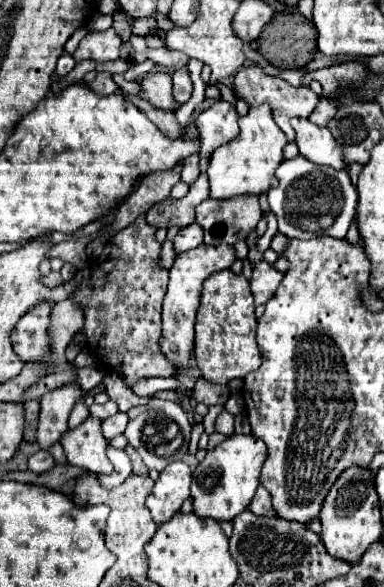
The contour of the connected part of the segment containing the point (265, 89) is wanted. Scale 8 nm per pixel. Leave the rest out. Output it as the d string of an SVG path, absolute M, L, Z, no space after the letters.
M252 65L252 69L250 67L242 67L236 73L236 77L234 77L234 89L236 89L236 95L246 99L248 105L252 105L252 107L268 101L270 107L272 107L272 113L274 113L274 121L284 131L288 141L294 141L294 135L296 135L292 125L290 125L290 119L292 117L308 117L314 111L316 103L318 103L318 95L310 87L302 87L302 85L294 87L288 81L284 81L282 77L266 75L258 65Z

